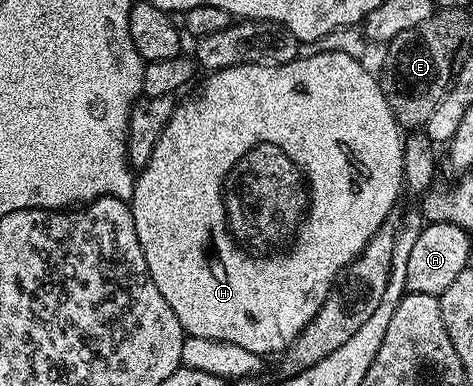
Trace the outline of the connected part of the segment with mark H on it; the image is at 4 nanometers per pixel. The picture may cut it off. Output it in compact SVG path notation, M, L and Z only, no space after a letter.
M319 51L316 55L306 55L304 54L280 67L268 63L242 63L241 65L233 65L229 69L210 72L206 76L207 80L188 99L182 100L180 98L176 102L175 111L169 117L146 167L136 174L135 188L129 200L133 221L137 229L137 241L141 241L141 253L145 253L145 265L149 265L149 277L153 277L153 285L157 285L157 289L161 289L161 297L165 297L165 301L169 301L169 309L173 309L173 313L177 313L177 321L181 321L184 332L187 335L196 335L197 337L209 337L213 341L225 341L233 345L241 345L241 349L249 349L249 353L257 353L261 357L275 354L278 356L286 351L301 331L313 321L314 315L321 309L322 303L333 291L331 282L335 278L338 280L346 272L350 264L354 263L355 259L366 248L366 243L374 237L379 227L388 222L389 215L387 214L394 209L395 202L399 199L399 190L402 192L405 187L403 181L403 144L405 139L401 134L399 122L395 120L389 109L389 101L385 101L385 93L379 87L378 78L374 74L370 75L347 51Z

